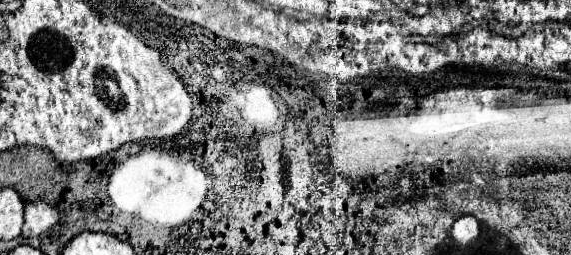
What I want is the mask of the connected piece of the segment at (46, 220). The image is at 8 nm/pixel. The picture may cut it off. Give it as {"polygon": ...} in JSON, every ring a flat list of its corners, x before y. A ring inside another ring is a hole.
{"polygon":[[33,202,25,206,25,224,21,230,23,238,37,238,47,232,59,220,59,212,47,202]]}

